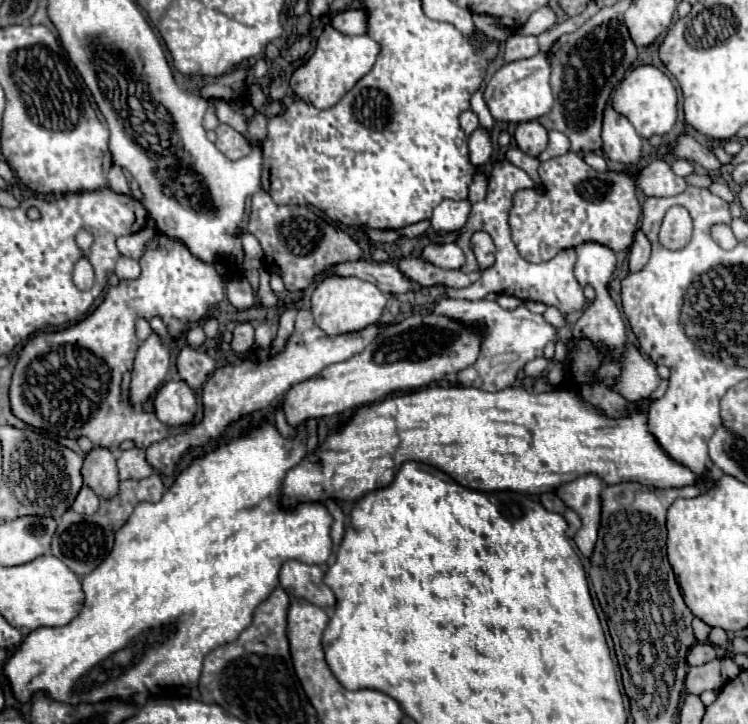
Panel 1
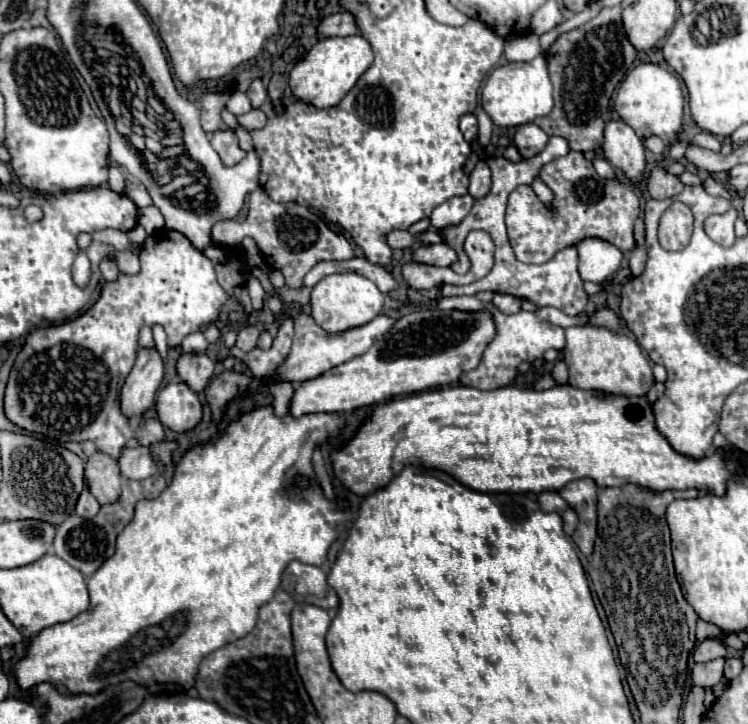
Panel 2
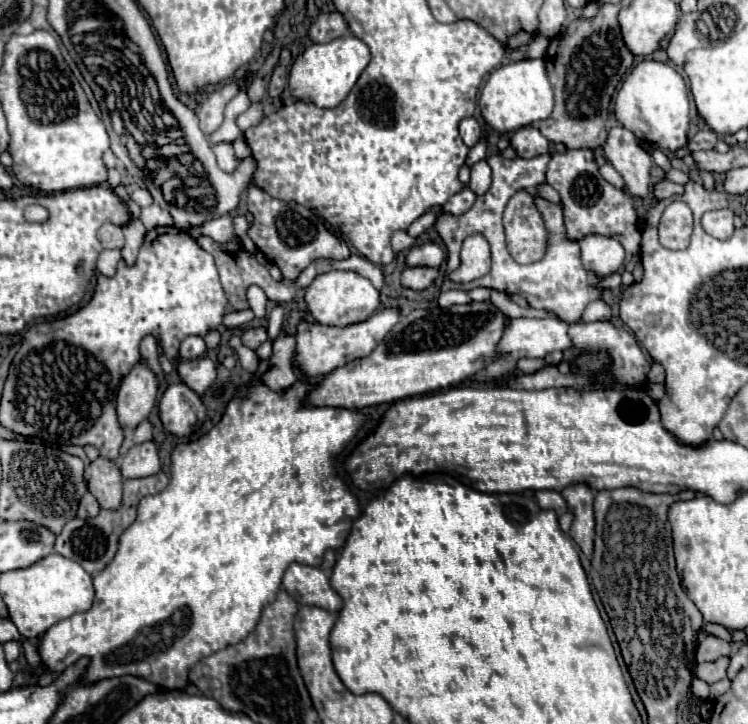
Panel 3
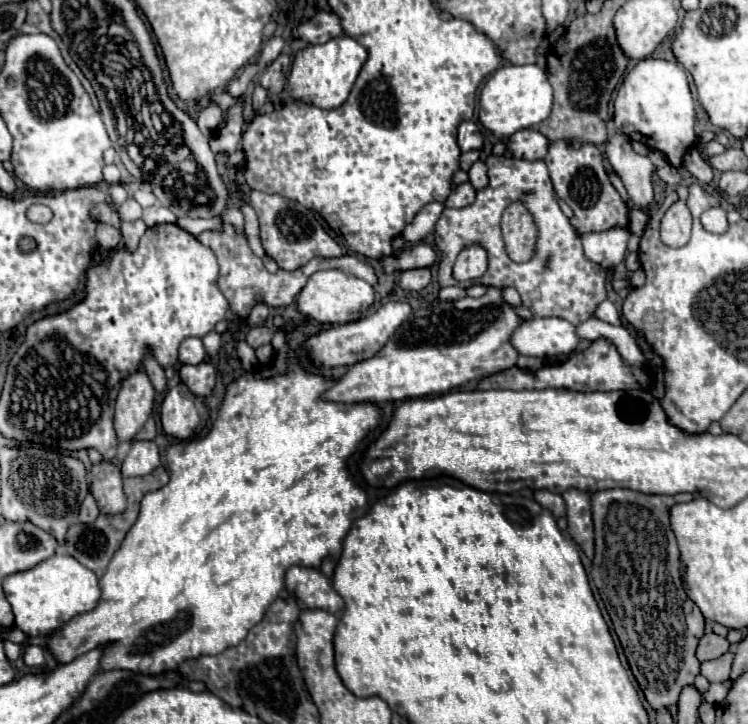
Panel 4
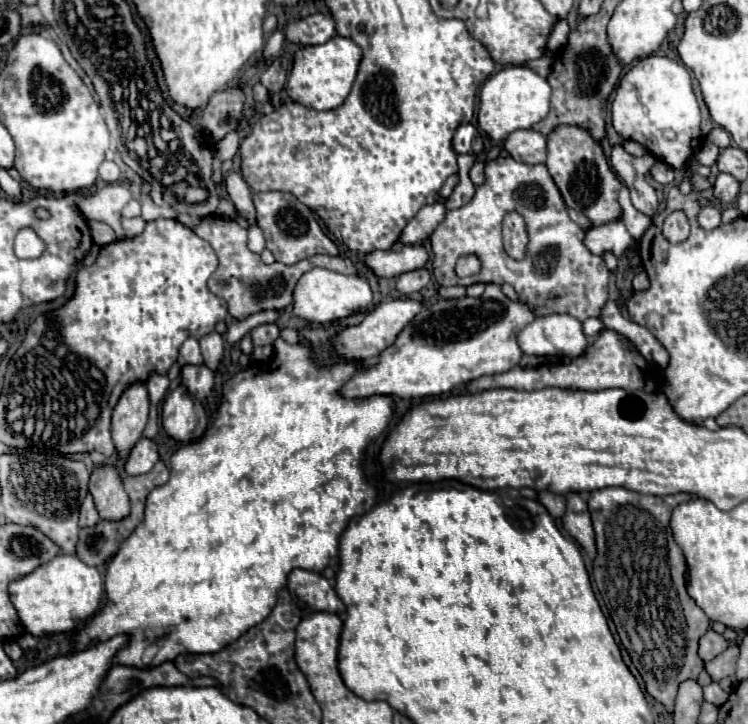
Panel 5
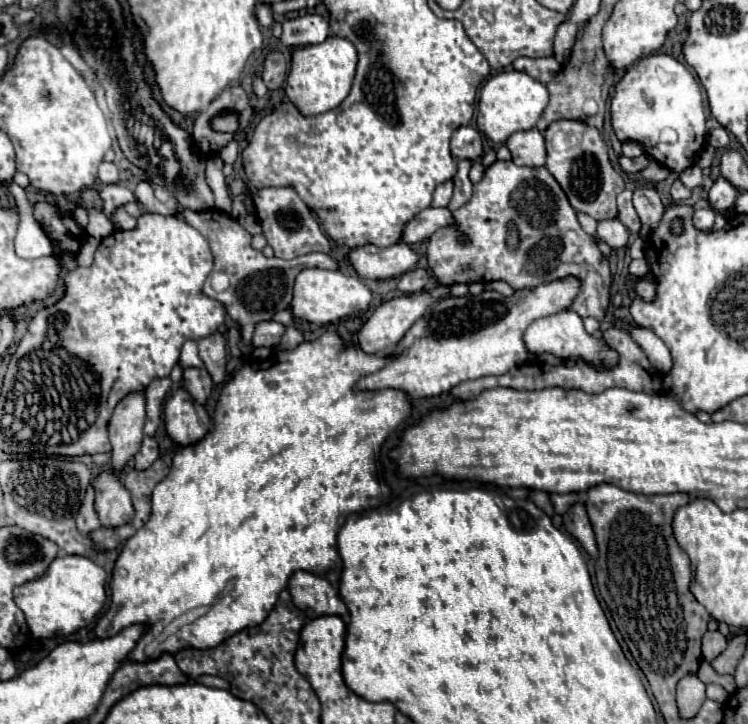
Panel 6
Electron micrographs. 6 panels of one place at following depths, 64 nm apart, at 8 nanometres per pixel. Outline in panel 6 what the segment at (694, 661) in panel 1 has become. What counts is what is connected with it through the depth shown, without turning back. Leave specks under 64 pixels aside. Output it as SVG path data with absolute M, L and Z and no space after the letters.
M716 630L716 632L706 632L702 638L702 656L704 660L712 662L720 652L724 652L726 648L726 638Z

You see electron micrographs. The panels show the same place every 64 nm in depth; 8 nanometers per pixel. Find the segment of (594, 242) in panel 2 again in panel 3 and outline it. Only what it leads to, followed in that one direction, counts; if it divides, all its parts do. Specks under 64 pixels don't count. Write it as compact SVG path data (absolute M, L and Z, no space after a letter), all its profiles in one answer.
M584 236L580 240L584 268L596 272L598 276L608 276L616 272L624 262L624 248L618 238L610 236Z

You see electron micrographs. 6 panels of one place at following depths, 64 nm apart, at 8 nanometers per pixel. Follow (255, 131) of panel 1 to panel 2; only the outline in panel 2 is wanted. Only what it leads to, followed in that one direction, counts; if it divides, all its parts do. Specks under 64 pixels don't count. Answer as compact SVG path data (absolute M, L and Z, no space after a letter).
M252 108L250 112L238 116L236 120L238 120L238 124L240 124L242 128L250 128L250 130L254 130L254 128L264 128L264 124L266 124L266 116L264 116L264 112L262 112L260 108Z

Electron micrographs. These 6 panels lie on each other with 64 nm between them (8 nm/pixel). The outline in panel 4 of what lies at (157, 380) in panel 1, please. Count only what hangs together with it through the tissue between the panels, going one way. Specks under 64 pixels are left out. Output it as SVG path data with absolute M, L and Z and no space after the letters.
M144 370L130 374L120 388L114 414L118 442L132 442L136 432L146 424L154 404L154 388Z

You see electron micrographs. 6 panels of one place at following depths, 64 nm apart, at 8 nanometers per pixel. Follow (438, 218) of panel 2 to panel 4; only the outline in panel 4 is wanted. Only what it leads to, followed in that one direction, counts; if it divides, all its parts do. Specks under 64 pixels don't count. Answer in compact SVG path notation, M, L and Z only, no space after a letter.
M464 182L464 184L456 186L456 188L450 192L450 196L448 196L448 200L444 202L444 206L446 206L446 208L464 208L464 206L470 206L470 204L474 202L474 198L476 198L476 190L472 188L470 182Z

